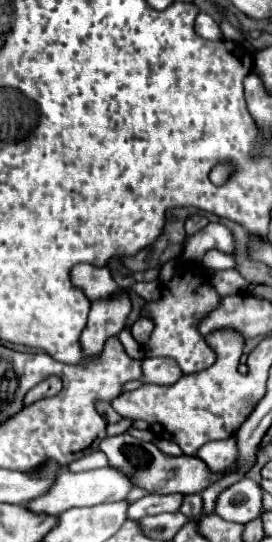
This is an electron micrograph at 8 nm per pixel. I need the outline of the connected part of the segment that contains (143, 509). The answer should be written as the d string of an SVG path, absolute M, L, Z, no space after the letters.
M144 495L128 507L126 519L142 519L146 515L176 513L180 509L182 495Z

